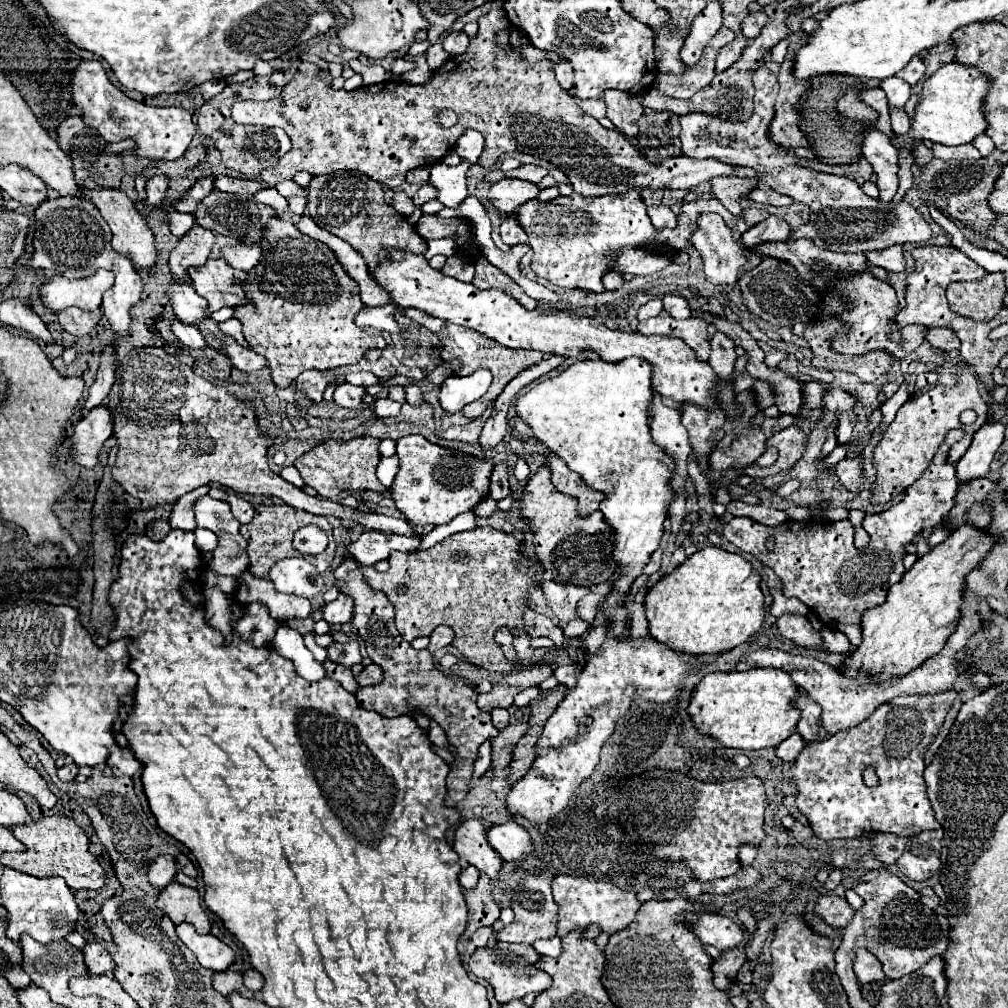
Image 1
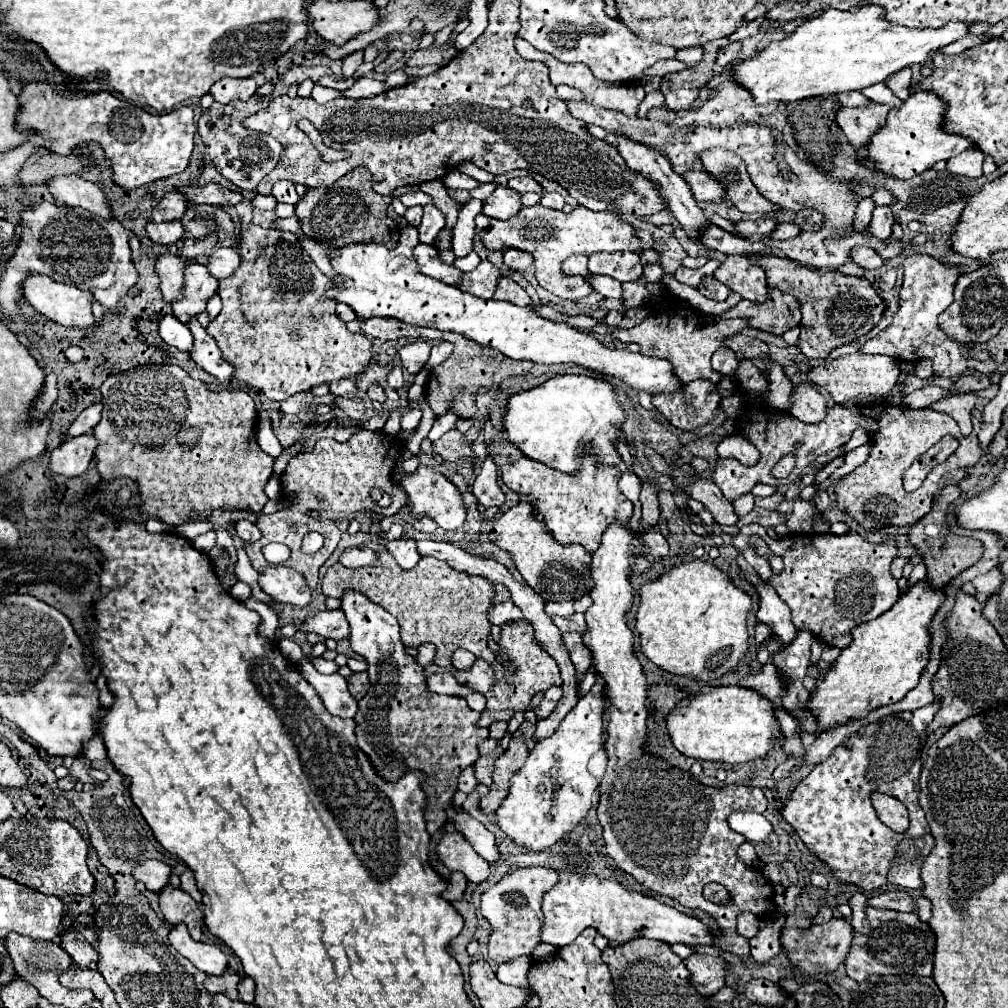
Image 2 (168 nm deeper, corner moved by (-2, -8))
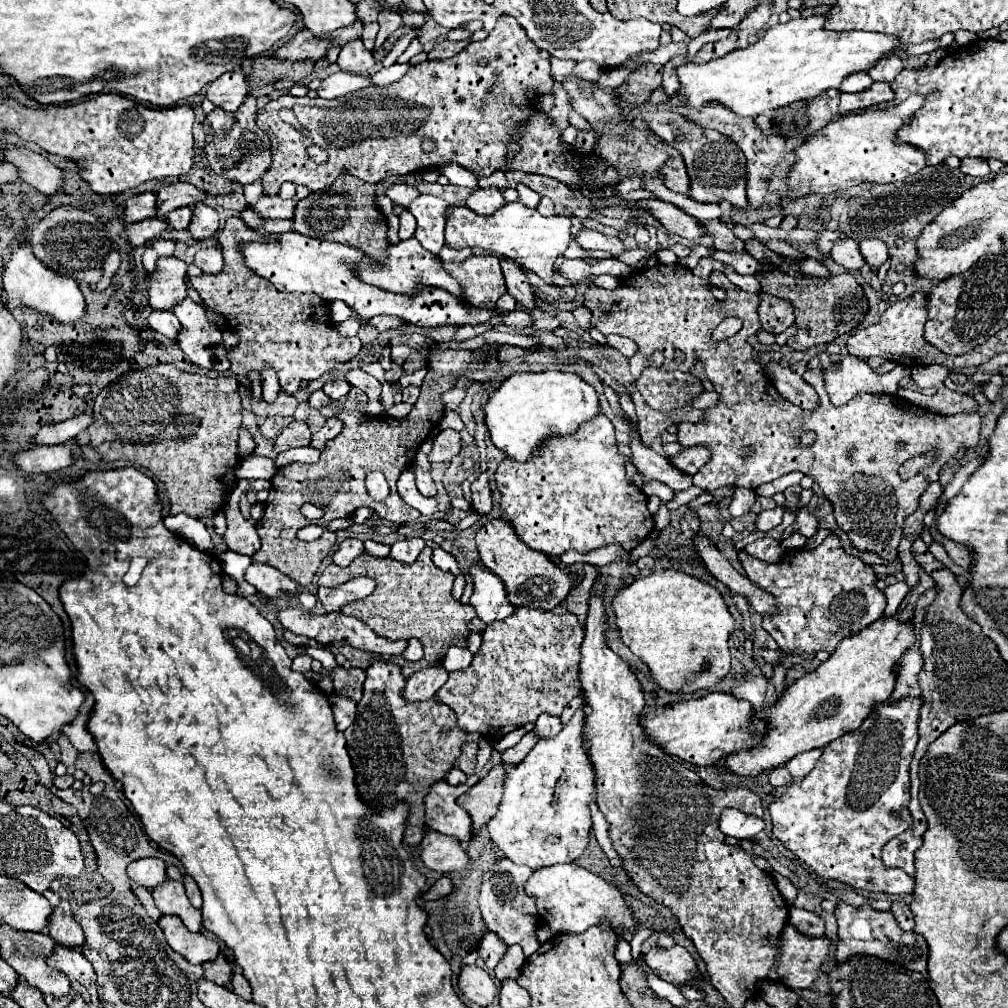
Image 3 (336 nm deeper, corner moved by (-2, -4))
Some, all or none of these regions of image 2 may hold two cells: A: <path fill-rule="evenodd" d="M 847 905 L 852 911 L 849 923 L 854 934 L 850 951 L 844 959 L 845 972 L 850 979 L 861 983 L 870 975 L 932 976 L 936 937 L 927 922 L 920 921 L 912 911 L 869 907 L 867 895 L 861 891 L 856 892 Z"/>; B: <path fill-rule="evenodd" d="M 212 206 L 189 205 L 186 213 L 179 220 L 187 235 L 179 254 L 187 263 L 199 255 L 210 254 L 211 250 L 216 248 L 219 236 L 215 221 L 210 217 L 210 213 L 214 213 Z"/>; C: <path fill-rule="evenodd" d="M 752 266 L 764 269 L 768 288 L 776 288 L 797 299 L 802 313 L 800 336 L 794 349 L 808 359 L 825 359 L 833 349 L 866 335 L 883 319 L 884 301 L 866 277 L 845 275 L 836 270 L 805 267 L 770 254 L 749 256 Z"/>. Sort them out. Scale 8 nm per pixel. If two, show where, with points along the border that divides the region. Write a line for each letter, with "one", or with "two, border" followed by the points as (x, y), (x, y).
A: one
B: two, border (216, 232), (211, 231), (202, 237), (187, 236)
C: one

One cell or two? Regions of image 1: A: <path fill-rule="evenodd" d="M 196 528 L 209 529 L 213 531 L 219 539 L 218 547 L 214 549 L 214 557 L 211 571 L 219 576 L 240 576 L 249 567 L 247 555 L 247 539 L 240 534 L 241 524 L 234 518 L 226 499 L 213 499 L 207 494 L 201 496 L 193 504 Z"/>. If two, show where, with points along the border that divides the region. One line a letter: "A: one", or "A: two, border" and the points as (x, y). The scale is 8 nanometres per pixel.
A: one

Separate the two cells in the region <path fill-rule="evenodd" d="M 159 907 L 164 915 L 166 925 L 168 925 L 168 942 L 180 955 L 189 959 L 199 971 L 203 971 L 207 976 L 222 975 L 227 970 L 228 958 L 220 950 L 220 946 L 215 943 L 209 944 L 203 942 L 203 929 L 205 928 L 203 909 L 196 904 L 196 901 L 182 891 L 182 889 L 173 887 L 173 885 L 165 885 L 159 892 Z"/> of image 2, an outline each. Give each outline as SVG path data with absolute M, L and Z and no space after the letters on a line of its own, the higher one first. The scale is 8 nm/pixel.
M168 884L160 890L159 902L166 925L185 924L194 941L202 940L205 928L203 909L188 893Z
M185 924L171 926L167 939L180 955L189 959L199 971L203 971L207 976L219 976L227 970L228 958L220 950L220 946L203 942L203 940L194 941Z

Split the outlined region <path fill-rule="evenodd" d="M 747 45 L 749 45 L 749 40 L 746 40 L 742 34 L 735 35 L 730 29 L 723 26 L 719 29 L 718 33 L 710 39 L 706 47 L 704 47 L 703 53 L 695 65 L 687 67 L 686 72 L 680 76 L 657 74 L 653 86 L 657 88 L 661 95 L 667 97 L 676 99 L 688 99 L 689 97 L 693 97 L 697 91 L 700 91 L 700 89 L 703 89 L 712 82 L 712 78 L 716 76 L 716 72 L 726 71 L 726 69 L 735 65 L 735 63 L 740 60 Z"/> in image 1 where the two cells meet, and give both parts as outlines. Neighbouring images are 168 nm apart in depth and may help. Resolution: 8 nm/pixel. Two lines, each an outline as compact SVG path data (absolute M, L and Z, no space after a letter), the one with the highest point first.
M724 26L704 47L699 61L686 68L683 75L657 74L653 86L661 95L676 99L688 99L709 85L716 76L715 62L720 49L734 41L737 35Z
M737 35L734 41L724 45L717 55L715 62L715 72L720 73L726 71L735 65L740 60L745 47L749 45L749 40L743 37L743 35Z

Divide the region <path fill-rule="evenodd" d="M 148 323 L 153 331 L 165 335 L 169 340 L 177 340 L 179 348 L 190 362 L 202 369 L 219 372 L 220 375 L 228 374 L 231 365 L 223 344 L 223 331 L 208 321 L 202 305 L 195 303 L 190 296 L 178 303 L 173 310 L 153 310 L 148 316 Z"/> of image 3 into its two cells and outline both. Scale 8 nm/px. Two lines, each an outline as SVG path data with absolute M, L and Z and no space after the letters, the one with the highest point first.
M189 296L178 303L173 312L182 327L177 344L187 360L202 369L228 374L231 365L223 344L223 331L208 321L202 305Z
M153 310L148 316L148 323L153 331L165 335L169 340L177 340L178 334L182 330L181 323L174 315L173 310Z

